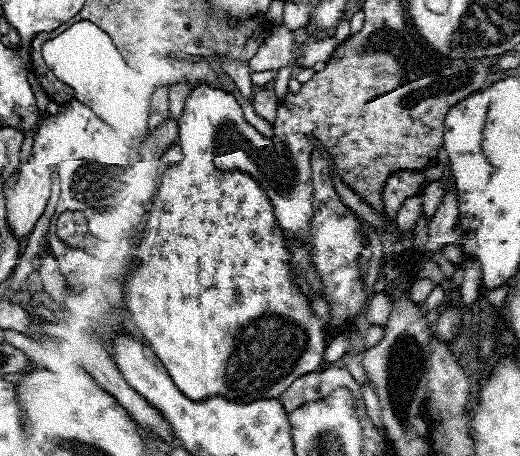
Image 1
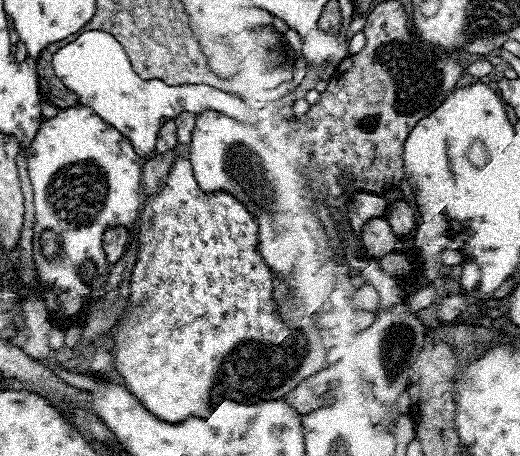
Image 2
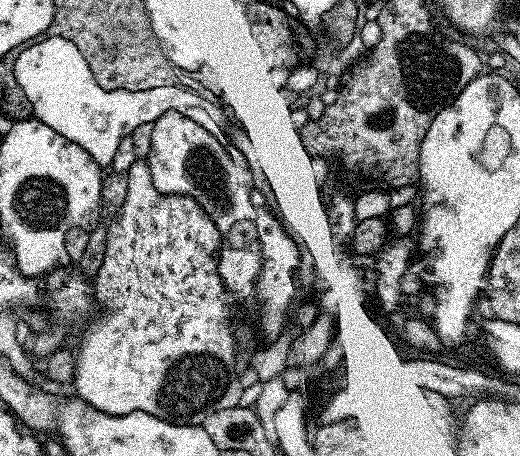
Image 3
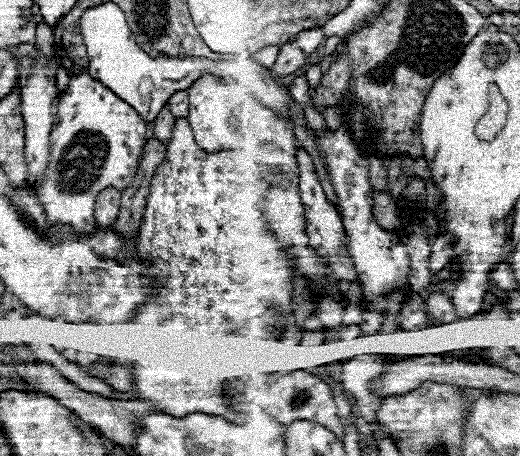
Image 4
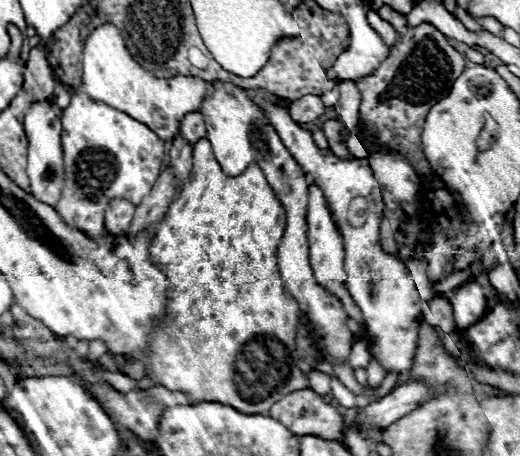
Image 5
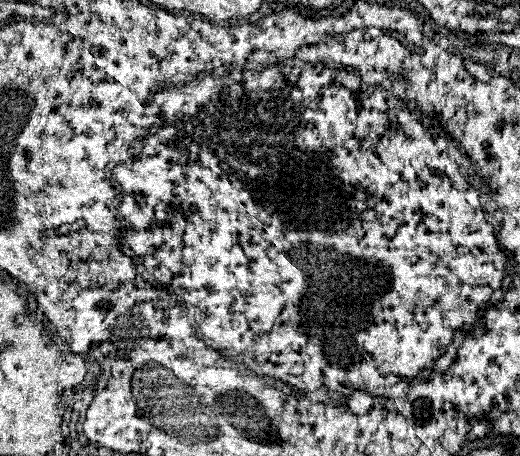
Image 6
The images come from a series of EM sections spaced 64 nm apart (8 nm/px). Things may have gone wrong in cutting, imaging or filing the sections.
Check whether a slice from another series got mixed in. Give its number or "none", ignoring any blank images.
6

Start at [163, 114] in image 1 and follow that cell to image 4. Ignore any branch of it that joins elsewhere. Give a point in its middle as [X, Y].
[164, 124]

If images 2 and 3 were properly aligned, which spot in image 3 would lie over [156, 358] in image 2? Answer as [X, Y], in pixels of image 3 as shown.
[108, 360]

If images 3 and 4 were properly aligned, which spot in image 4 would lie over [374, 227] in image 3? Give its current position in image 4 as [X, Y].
[388, 205]

